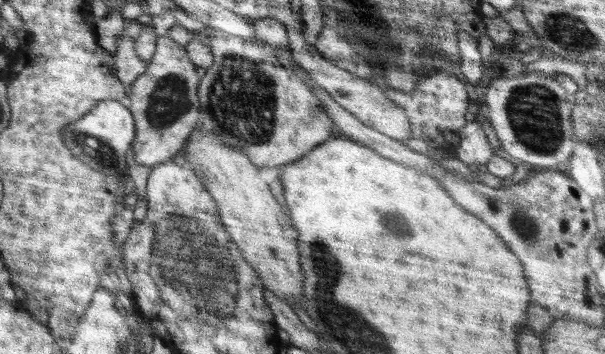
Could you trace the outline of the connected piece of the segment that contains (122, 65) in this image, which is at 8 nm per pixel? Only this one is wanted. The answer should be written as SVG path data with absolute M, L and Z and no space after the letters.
M127 33L118 37L113 54L114 73L125 85L130 85L135 79L140 78L147 68L145 61L136 53L134 41L135 39Z

